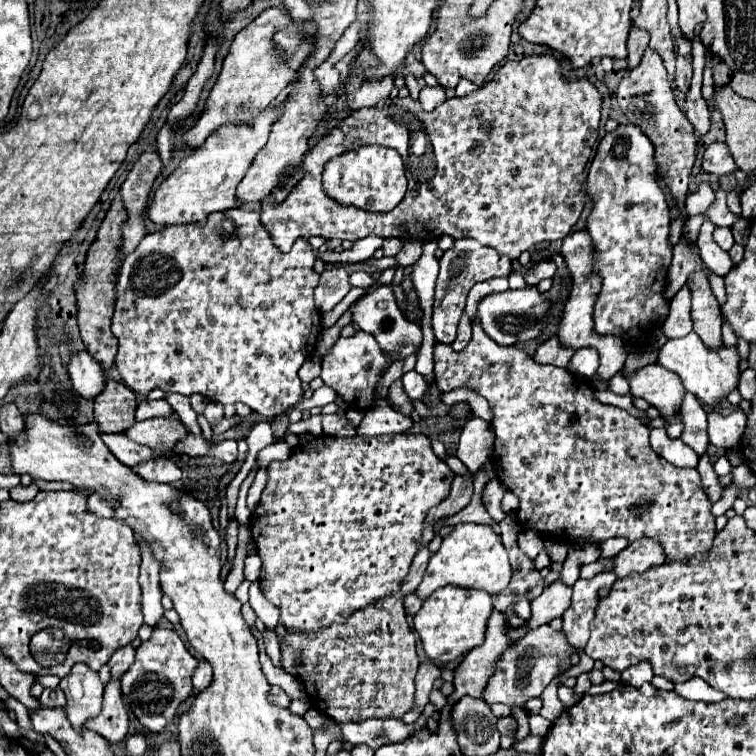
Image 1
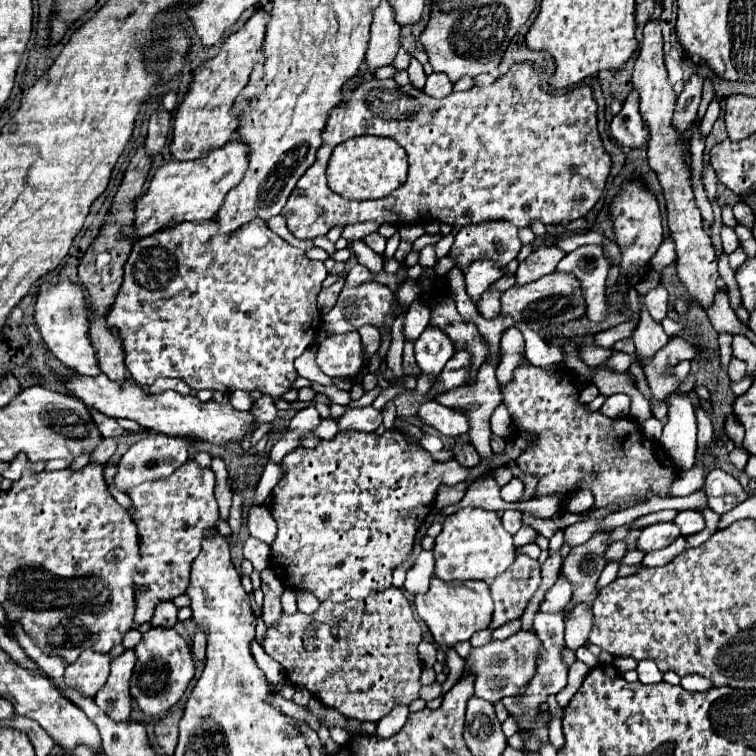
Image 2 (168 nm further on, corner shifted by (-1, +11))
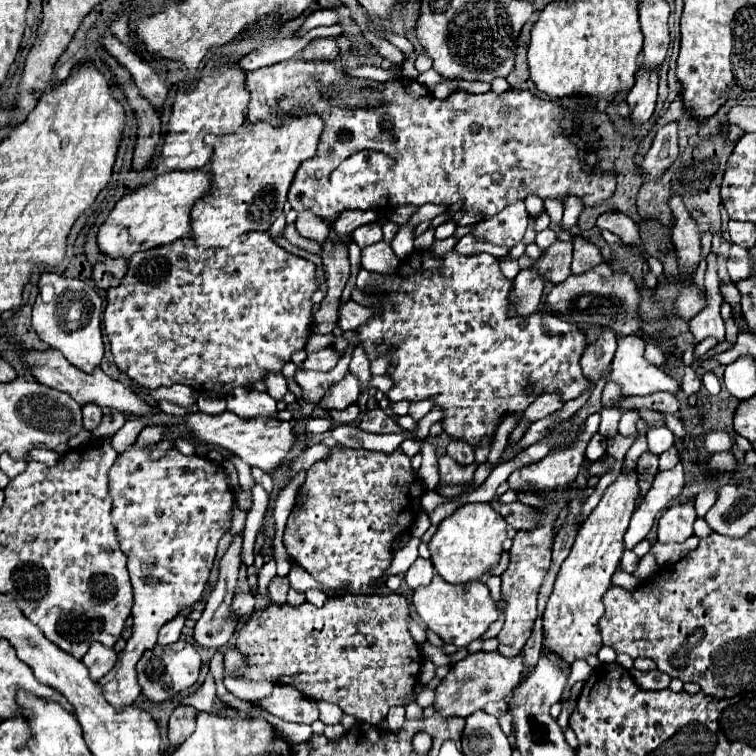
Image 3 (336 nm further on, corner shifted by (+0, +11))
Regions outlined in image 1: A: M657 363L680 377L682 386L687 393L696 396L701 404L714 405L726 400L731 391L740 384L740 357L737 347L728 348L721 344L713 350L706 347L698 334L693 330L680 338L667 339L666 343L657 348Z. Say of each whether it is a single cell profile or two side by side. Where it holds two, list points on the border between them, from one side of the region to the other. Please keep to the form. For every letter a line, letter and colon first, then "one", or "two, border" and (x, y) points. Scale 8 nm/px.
A: one

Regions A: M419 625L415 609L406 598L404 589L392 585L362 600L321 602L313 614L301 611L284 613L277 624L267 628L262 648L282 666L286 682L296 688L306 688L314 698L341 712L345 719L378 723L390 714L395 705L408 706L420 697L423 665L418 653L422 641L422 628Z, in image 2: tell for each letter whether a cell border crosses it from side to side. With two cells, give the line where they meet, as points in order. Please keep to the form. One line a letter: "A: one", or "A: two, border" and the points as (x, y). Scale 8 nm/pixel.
A: one

